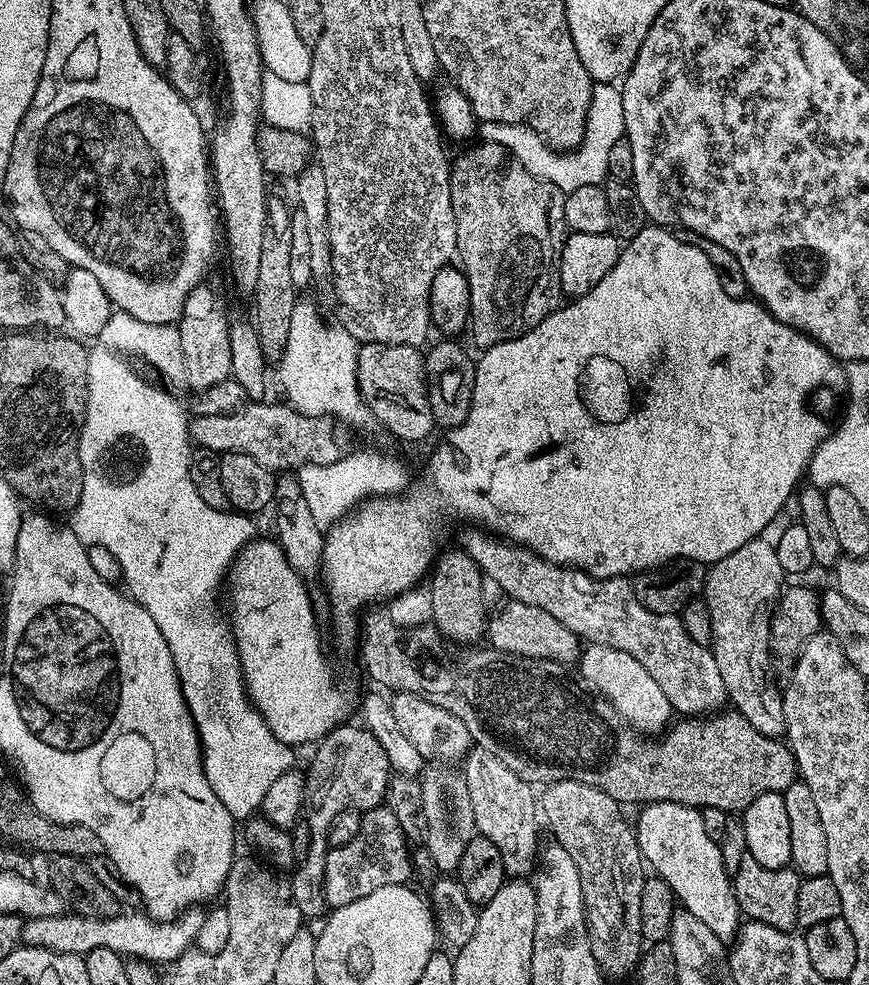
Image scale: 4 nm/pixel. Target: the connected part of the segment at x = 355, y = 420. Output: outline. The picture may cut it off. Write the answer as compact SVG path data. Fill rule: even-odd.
M297 299L294 314L290 314L290 338L286 338L286 350L278 362L280 384L284 387L283 399L302 416L334 416L348 426L366 423L370 420L370 413L356 377L359 353L360 344L345 328L339 323L327 324L310 301Z

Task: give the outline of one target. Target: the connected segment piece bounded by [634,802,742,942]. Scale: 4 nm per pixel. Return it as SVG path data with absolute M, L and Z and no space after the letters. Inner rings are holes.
M652 802L641 808L644 809L640 817L634 820L634 831L645 865L667 882L683 911L694 914L698 922L714 930L719 940L728 942L740 928L742 913L732 889L730 873L723 866L719 843L706 834L701 809L685 804L657 806Z

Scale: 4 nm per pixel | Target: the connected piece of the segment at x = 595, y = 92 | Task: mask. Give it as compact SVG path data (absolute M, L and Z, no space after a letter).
M598 82L592 87L583 142L569 154L559 154L555 149L549 147L544 137L538 135L527 124L481 121L476 132L481 141L502 146L519 161L524 169L540 180L546 180L552 185L558 186L567 194L579 187L601 185L607 179L611 147L623 139L624 130L625 119L619 89L613 83L601 84Z

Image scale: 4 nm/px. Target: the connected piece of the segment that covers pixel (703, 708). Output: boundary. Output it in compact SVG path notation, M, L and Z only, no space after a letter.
M464 526L460 532L459 547L480 567L481 573L487 579L498 582L501 593L509 601L517 600L529 606L538 606L552 614L567 630L593 644L605 644L618 650L626 650L626 654L634 654L650 678L658 682L662 694L670 702L670 706L681 717L700 718L705 714L715 713L729 703L726 684L722 682L722 674L718 671L718 664L714 662L711 647L694 642L690 634L684 629L683 619L676 614L658 614L652 612L636 596L635 587L625 577L615 576L609 580L599 580L579 572L577 568L564 568L560 564L551 564L536 552L525 548L522 544L514 544L480 526Z

